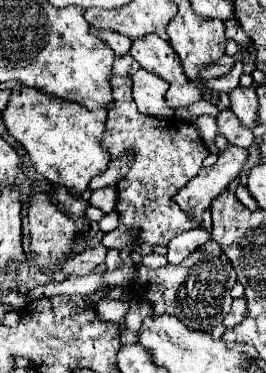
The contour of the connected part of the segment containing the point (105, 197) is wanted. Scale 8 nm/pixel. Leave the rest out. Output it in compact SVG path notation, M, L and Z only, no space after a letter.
M100 188L100 190L94 190L92 196L90 196L90 204L96 206L98 210L102 210L104 214L112 212L114 206L116 206L116 200L118 200L118 194L114 188Z

